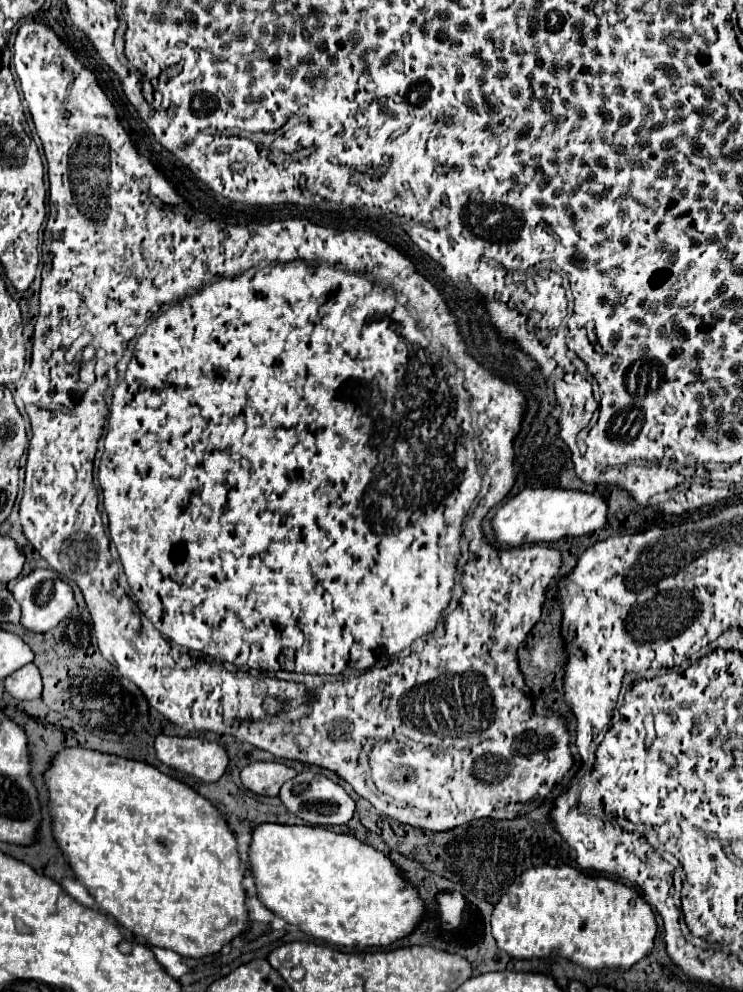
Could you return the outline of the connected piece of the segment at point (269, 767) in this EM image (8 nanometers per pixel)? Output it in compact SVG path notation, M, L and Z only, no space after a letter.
M254 762L242 770L242 784L254 794L278 796L280 786L294 778L298 772L278 762Z

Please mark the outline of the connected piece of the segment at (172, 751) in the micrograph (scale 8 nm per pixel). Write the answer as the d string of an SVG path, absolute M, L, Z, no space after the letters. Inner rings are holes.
M158 736L156 738L158 758L184 774L190 774L202 782L216 782L228 768L228 754L218 742L204 738L178 738Z

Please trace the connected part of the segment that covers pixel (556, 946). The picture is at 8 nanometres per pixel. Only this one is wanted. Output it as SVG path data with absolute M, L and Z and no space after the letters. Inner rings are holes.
M538 866L522 872L494 906L492 936L496 938L500 950L518 960L562 956L588 970L630 968L652 948L656 918L638 890L618 880L584 874L572 866Z

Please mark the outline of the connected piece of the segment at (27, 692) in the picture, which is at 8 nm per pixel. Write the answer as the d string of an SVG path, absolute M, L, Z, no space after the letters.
M26 664L24 668L16 670L4 680L4 688L16 700L34 700L42 694L42 680L40 672L34 664Z

